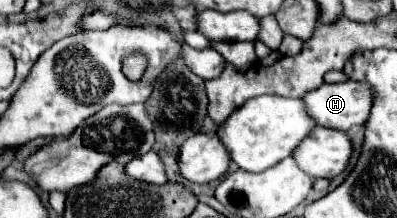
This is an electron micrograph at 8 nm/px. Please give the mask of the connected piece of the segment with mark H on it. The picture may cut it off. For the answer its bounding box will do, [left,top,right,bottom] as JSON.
[302,80,372,132]

